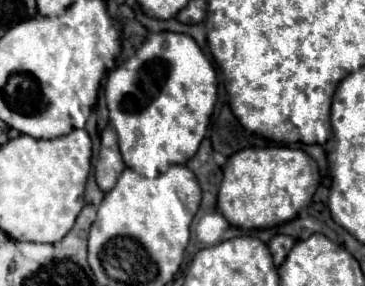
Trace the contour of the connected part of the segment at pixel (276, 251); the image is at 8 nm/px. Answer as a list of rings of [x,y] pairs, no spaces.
[[[276,235],[276,237],[270,239],[268,249],[270,249],[272,257],[274,257],[274,265],[276,265],[276,267],[282,265],[282,261],[286,259],[288,251],[292,249],[292,245],[294,245],[294,239],[288,237],[288,235]]]

